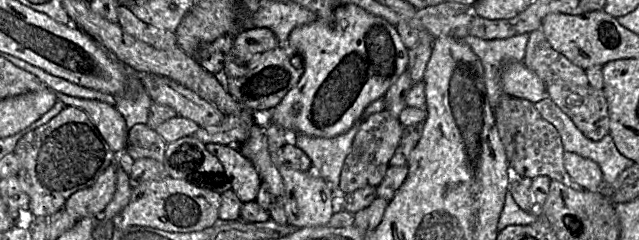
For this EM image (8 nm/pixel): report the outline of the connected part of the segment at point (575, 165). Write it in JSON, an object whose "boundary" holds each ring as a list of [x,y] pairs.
{"boundary":[[[565,151],[564,168],[571,179],[586,190],[598,191],[603,186],[602,172],[594,161]]]}

